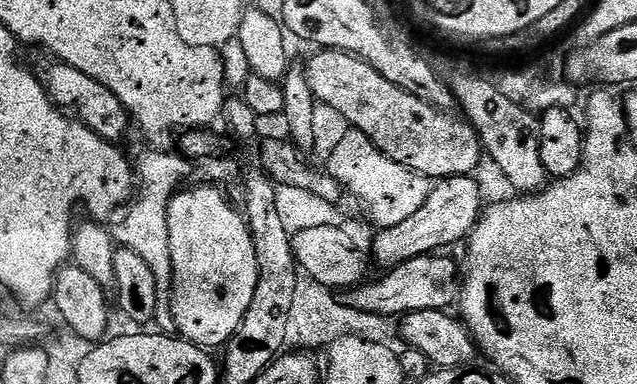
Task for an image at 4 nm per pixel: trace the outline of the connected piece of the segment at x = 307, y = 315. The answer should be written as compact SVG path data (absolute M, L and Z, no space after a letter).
M301 272L296 281L295 296L292 297L291 312L288 315L287 346L293 345L323 345L329 347L344 336L358 336L373 344L384 344L394 355L405 356L409 345L401 335L399 324L390 317L374 314L359 309L353 304L344 305L333 295L333 290L322 286L306 272Z

